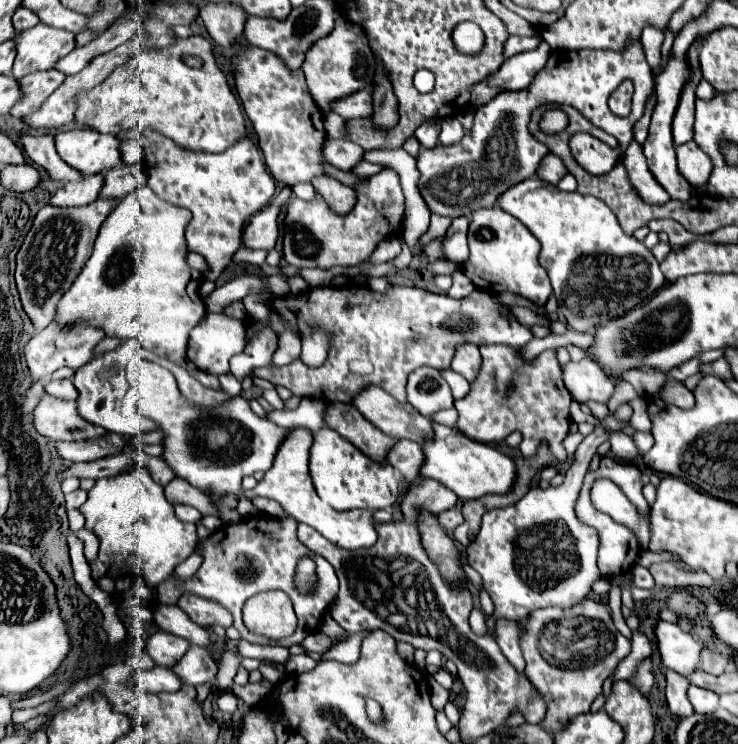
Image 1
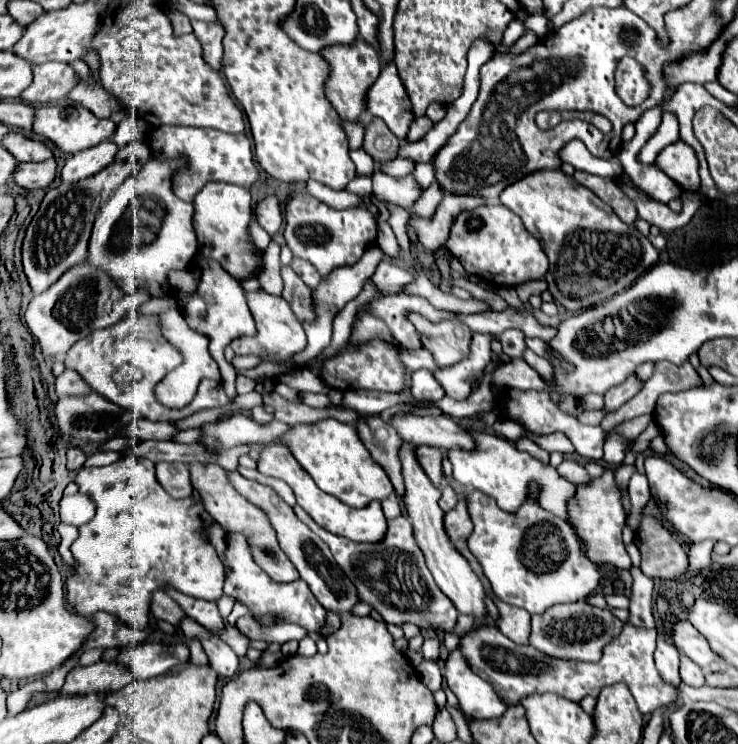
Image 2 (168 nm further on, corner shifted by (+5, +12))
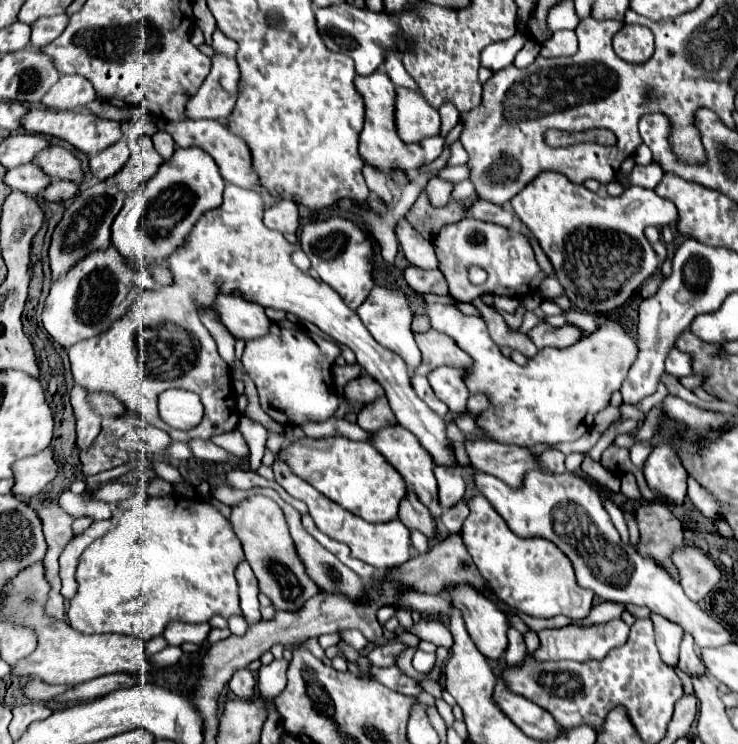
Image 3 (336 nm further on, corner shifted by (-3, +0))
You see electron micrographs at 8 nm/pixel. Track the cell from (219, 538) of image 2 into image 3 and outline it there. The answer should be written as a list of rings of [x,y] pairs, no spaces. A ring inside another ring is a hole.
[[[243,612],[231,616],[227,622],[229,622],[229,630],[231,630],[233,634],[243,634],[243,632],[247,630],[247,622],[245,622],[245,614],[243,614]]]

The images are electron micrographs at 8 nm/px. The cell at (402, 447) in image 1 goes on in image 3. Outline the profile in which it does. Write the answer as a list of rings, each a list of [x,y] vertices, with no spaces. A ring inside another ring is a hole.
[[[435,466],[435,478],[439,484],[439,502],[443,508],[451,508],[465,494],[465,482],[455,466]]]

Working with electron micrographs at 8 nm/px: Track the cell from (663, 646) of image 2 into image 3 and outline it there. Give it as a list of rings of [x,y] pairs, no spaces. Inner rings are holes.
[[[651,614],[651,620],[655,626],[655,638],[657,638],[657,648],[661,652],[661,658],[669,668],[675,668],[679,664],[679,646],[683,640],[681,626],[657,614]]]

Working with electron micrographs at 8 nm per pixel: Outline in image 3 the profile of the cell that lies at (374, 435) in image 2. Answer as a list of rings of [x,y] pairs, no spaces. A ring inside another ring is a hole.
[[[407,490],[407,496],[399,504],[399,520],[407,528],[421,530],[425,536],[435,536],[437,526],[433,524],[429,510],[419,502],[419,498],[411,490]]]

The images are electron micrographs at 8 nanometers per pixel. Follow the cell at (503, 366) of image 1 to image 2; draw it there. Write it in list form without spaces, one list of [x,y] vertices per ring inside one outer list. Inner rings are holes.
[[[473,334],[469,358],[449,368],[437,368],[433,374],[437,382],[443,386],[445,396],[453,400],[465,400],[471,394],[473,382],[483,374],[489,362],[491,362],[491,336]]]

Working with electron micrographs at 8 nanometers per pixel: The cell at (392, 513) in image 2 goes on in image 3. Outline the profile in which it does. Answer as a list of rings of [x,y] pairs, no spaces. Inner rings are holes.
[[[411,530],[411,544],[415,546],[415,550],[419,554],[427,552],[429,550],[429,544],[427,544],[427,536],[423,536],[419,530]]]

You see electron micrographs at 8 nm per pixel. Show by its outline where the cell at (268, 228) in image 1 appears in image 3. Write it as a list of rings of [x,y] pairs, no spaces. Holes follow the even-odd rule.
[[[283,200],[281,204],[265,210],[265,224],[271,230],[277,230],[281,234],[297,232],[297,226],[299,226],[297,204],[291,202],[291,200]]]

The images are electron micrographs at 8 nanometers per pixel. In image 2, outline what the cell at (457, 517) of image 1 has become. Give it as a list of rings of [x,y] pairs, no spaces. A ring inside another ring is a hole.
[[[443,484],[441,494],[443,494],[443,496],[441,496],[441,500],[439,500],[441,510],[445,510],[445,512],[453,510],[453,508],[455,508],[455,504],[457,504],[457,494],[455,494],[455,490],[453,490],[449,484]]]

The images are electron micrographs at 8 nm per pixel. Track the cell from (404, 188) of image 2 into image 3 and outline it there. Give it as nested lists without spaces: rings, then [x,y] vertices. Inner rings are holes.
[[[433,176],[433,178],[427,182],[427,186],[423,188],[423,192],[425,192],[427,198],[429,198],[429,202],[431,202],[435,208],[445,206],[445,204],[449,202],[451,190],[453,190],[453,184],[451,184],[451,182],[445,182],[445,180],[437,178],[437,176]]]

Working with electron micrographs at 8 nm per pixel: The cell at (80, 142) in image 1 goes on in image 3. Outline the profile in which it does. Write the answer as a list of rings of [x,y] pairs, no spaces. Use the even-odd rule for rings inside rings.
[[[29,110],[29,116],[25,116],[25,130],[35,134],[49,134],[55,138],[61,138],[81,150],[87,156],[95,156],[103,148],[109,148],[109,144],[117,144],[123,136],[121,124],[113,120],[103,120],[95,114],[81,114],[81,112],[55,112],[55,110]]]

